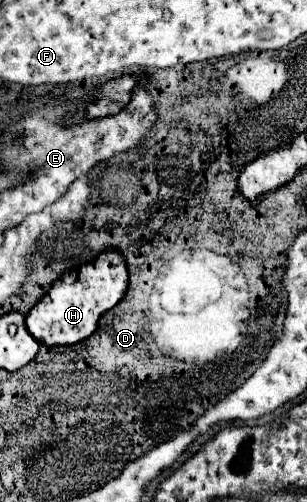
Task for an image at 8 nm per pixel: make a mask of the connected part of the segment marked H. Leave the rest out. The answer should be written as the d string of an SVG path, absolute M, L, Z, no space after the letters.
M114 248L104 250L96 256L96 260L72 270L64 272L46 296L34 304L34 308L26 314L26 326L30 334L46 346L64 346L64 344L76 344L86 340L98 326L100 316L114 308L126 294L128 288L128 270L126 260L122 254Z

